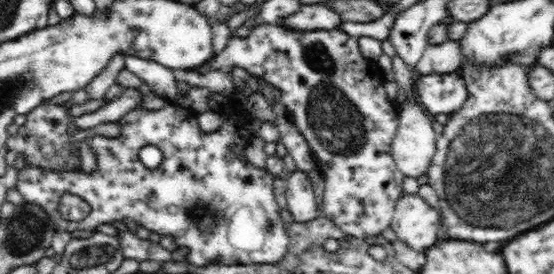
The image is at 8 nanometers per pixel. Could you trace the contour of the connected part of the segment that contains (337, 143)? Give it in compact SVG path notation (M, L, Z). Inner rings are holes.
M281 25L257 26L257 28L251 29L251 34L249 34L247 38L230 38L227 47L222 52L217 53L215 58L207 61L202 68L199 68L197 71L199 73L211 70L227 71L235 66L244 68L255 77L265 79L279 90L281 95L279 101L284 104L293 124L295 124L295 127L297 127L299 132L305 137L309 147L311 147L312 153L320 163L319 170L322 171L325 177L325 190L319 201L320 207L323 207L323 216L330 218L344 233L357 238L381 235L381 232L390 226L396 202L404 194L402 184L405 175L398 169L390 153L393 139L400 124L400 112L397 112L395 104L385 96L385 92L379 92L379 94L377 94L377 92L367 92L367 84L369 84L369 82L365 82L363 78L367 78L369 62L363 57L357 39L353 36L348 36L338 28L333 30L291 30Z

